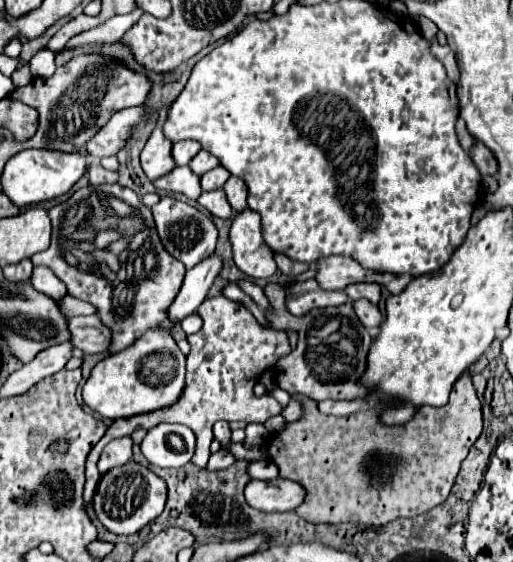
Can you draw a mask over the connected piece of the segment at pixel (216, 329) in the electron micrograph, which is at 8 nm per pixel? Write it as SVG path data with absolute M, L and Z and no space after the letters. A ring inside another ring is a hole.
M225 296L205 298L199 306L199 316L203 320L203 328L191 336L187 336L191 344L191 352L187 356L187 376L185 376L185 390L177 400L177 406L169 406L169 410L155 410L153 414L137 414L133 418L119 418L115 420L105 436L93 446L87 456L87 482L83 488L83 502L85 506L91 504L93 492L101 478L97 470L97 460L101 450L115 438L129 436L137 428L151 428L157 422L179 422L189 426L197 436L197 448L193 454L193 464L205 468L209 460L209 446L213 440L213 424L217 420L243 420L247 424L259 422L263 424L267 418L273 418L281 412L281 404L271 396L253 396L253 386L259 382L261 374L267 368L273 368L277 360L289 354L289 338L285 332L277 332L265 328L255 316L247 310L247 306L237 304ZM265 346L265 350L261 350Z

